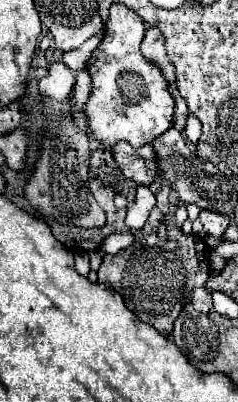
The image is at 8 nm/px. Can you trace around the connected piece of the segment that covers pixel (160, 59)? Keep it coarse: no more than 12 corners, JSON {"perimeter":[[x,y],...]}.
{"perimeter":[[147,27],[141,53],[163,69],[163,77],[175,83],[173,65],[167,59],[165,37],[159,27]]}

